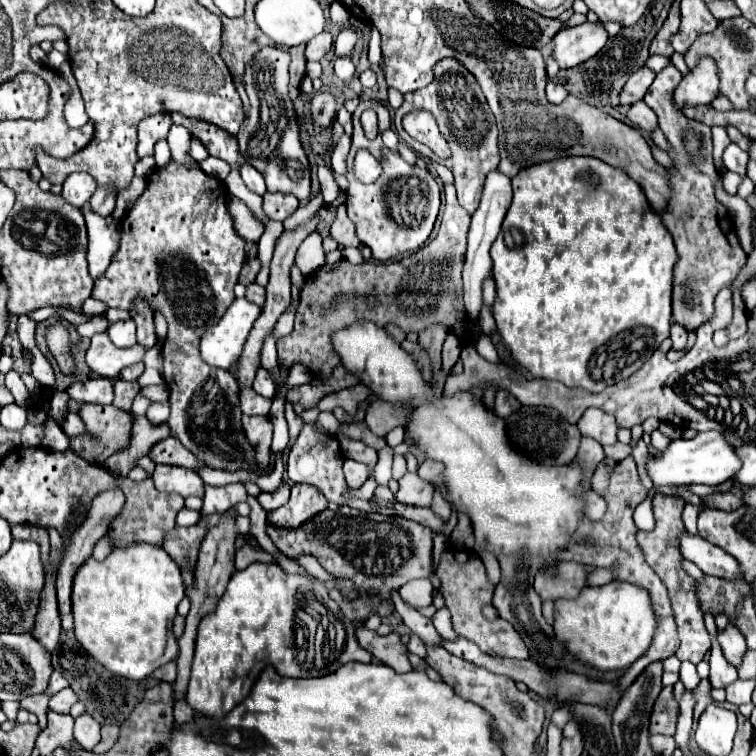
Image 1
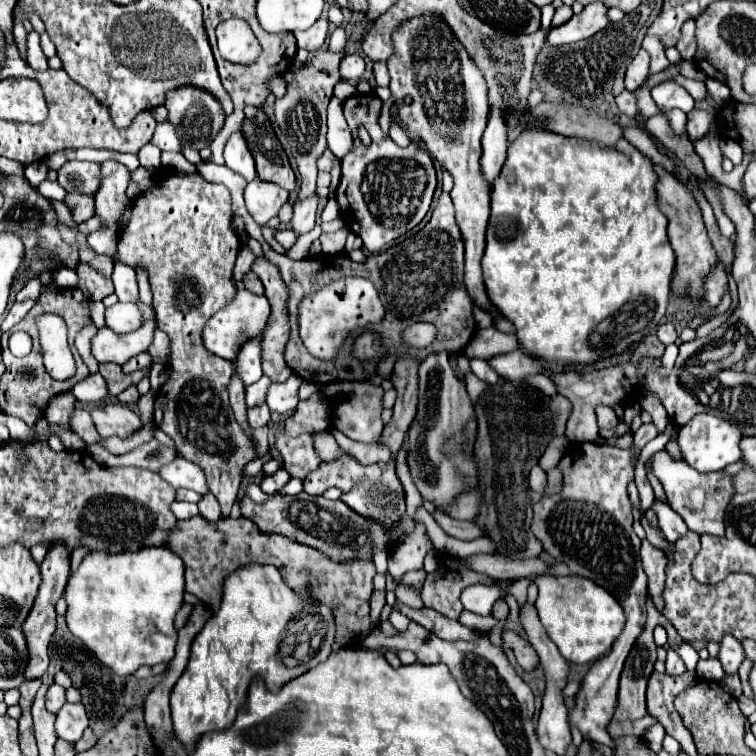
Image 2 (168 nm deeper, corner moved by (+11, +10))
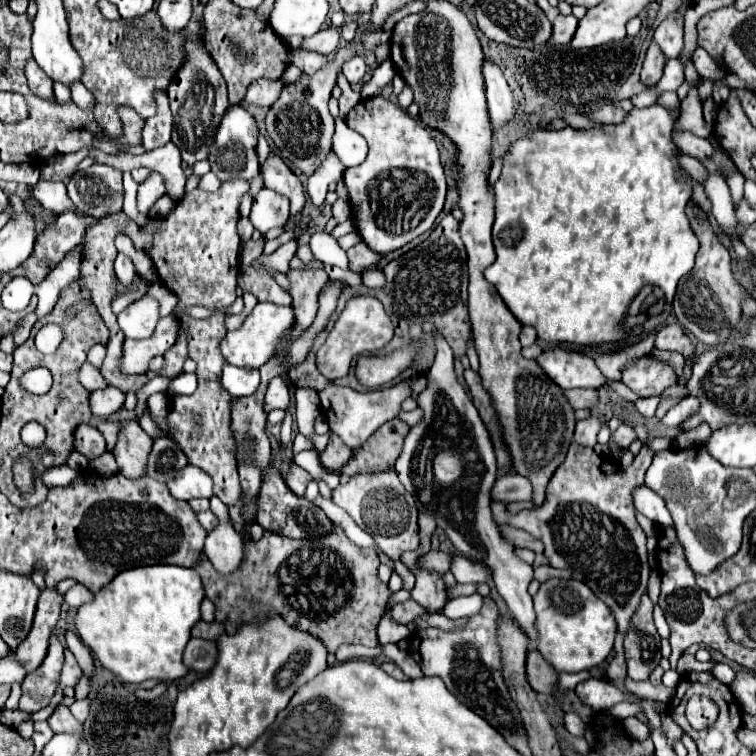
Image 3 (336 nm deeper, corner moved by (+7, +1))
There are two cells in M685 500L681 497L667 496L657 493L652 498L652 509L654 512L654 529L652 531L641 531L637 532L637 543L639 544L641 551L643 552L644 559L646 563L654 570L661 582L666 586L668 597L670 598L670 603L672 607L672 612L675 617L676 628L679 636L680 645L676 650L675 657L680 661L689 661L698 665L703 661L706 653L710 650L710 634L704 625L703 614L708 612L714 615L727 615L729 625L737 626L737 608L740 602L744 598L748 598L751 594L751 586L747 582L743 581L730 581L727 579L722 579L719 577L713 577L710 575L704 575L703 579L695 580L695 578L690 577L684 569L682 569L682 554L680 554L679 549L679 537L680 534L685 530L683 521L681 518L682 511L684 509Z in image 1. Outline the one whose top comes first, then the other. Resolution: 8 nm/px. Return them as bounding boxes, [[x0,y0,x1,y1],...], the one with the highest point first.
[[637,493,710,665],[695,575,751,626]]

